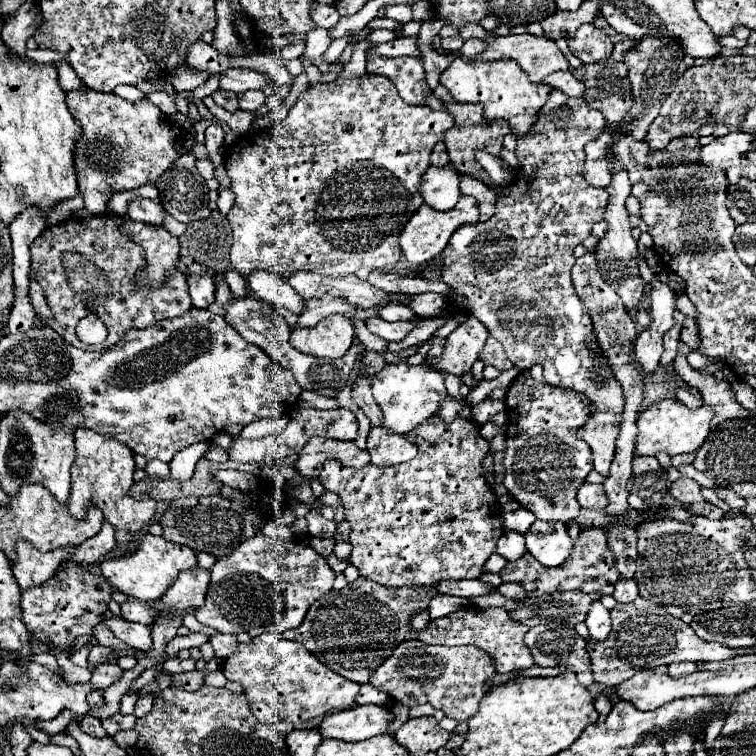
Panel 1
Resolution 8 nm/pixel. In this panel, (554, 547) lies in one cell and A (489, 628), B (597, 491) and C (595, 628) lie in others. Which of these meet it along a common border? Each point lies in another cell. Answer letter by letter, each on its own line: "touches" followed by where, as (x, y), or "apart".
A: apart
B: apart
C: apart

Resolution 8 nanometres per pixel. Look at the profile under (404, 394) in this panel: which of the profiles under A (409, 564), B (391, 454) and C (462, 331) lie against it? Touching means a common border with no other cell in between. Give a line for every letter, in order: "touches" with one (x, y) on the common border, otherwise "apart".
A: touches (420, 423)
B: touches (393, 431)
C: touches (433, 367)

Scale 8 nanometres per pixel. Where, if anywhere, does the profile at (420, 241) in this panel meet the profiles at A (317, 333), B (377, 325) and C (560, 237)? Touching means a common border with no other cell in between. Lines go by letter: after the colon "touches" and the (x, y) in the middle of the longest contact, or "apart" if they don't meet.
A: apart
B: apart
C: touches (453, 232)

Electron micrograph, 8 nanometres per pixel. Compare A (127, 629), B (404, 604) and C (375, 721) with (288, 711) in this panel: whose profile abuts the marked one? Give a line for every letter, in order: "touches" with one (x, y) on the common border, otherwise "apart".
A: apart
B: touches (320, 661)
C: touches (339, 711)

